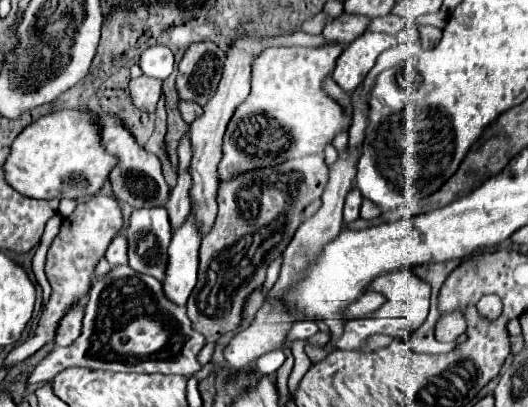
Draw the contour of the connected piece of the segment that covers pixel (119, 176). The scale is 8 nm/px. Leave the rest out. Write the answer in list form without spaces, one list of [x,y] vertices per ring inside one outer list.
[[[97,112],[97,126],[99,126],[99,134],[101,134],[101,142],[103,148],[117,158],[115,168],[109,174],[109,182],[111,182],[111,190],[113,196],[121,202],[131,204],[133,208],[139,206],[161,206],[167,202],[169,198],[169,188],[163,180],[161,174],[161,162],[155,154],[147,152],[137,140],[135,136],[129,132],[129,128],[125,126],[125,122],[109,112]]]

